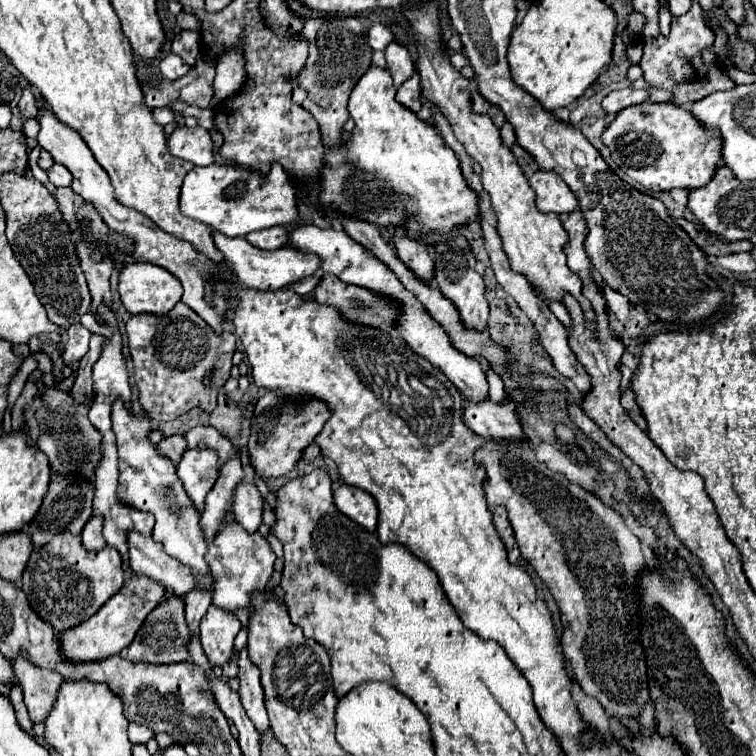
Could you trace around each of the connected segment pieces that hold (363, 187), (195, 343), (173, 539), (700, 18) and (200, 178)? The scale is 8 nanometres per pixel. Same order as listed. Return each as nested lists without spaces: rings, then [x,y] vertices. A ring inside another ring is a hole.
[[[372,65],[364,77],[352,89],[348,109],[350,117],[354,119],[356,127],[346,141],[346,149],[342,153],[328,151],[326,153],[326,167],[322,171],[322,193],[320,205],[334,217],[334,211],[342,211],[348,215],[356,215],[360,219],[378,223],[378,225],[404,225],[408,233],[414,237],[424,237],[430,231],[448,233],[458,225],[466,225],[470,219],[478,219],[478,197],[466,185],[458,157],[450,147],[446,147],[440,133],[426,121],[418,119],[416,113],[404,109],[396,99],[396,87],[392,85],[392,77],[388,69]]]
[[[180,301],[164,317],[132,315],[126,323],[126,333],[134,363],[134,381],[140,391],[140,405],[150,419],[174,421],[194,407],[212,413],[218,389],[230,377],[232,355],[236,351],[236,337],[230,331],[216,337],[212,327]],[[208,371],[214,371],[216,375],[212,379],[212,389],[202,385],[202,377]],[[220,373],[224,373],[224,379],[220,379]]]
[[[116,401],[112,407],[112,429],[118,439],[118,459],[120,459],[120,487],[118,497],[126,505],[132,505],[140,511],[150,511],[156,517],[154,525],[154,541],[164,545],[164,551],[172,557],[180,559],[190,567],[192,575],[210,575],[208,563],[204,561],[204,553],[208,543],[202,537],[200,529],[200,513],[194,509],[188,499],[182,481],[176,477],[176,467],[168,457],[160,455],[156,447],[150,443],[148,433],[152,429],[148,419],[140,419],[126,411],[126,407]]]
[[[692,3],[688,13],[672,19],[668,37],[658,35],[644,39],[644,57],[640,61],[640,67],[644,71],[644,81],[650,87],[670,91],[672,103],[678,107],[698,101],[714,91],[728,91],[736,87],[736,83],[720,67],[706,65],[702,61],[702,51],[712,45],[714,45],[714,33],[704,21],[704,11],[700,9],[698,3]]]
[[[216,163],[194,167],[182,185],[180,211],[226,237],[244,237],[250,231],[274,225],[294,225],[300,221],[296,213],[296,185],[278,163],[272,165],[268,175]]]

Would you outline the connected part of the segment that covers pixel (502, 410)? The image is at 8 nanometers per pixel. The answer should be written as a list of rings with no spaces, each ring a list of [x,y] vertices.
[[[490,397],[464,403],[464,423],[478,435],[496,439],[522,437],[520,421],[514,415],[514,403],[498,405]]]

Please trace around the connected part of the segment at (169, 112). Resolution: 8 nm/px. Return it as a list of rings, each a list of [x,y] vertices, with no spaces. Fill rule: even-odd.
[[[170,107],[153,109],[152,115],[154,120],[163,126],[174,120],[174,111]]]

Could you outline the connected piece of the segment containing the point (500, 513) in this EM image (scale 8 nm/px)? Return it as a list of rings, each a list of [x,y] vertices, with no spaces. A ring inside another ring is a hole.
[[[502,505],[494,507],[494,527],[498,531],[498,535],[502,537],[506,549],[512,549],[514,547],[514,533],[512,533],[512,525],[508,521],[508,515],[506,515],[506,509]]]

